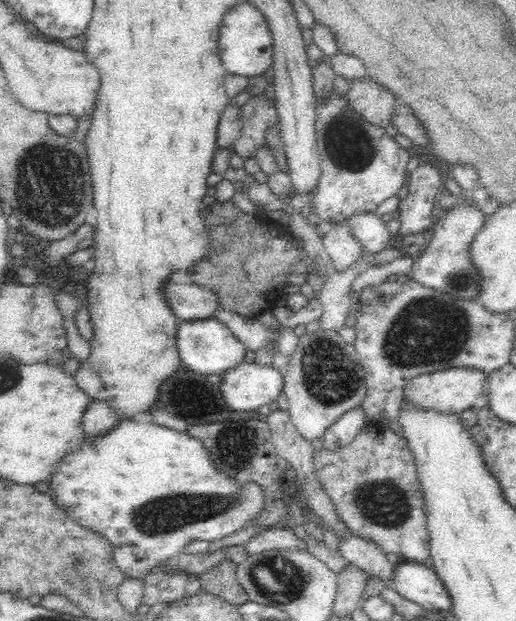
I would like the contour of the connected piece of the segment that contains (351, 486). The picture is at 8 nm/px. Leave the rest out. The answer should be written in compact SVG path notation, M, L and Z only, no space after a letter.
M366 421L353 441L333 449L313 449L311 461L314 476L351 532L402 560L422 565L429 559L423 492L404 438L381 421Z

